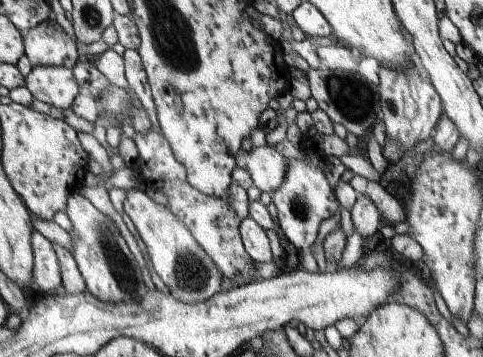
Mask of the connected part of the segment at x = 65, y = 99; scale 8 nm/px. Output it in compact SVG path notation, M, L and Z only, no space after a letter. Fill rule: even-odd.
M33 66L25 81L35 99L63 110L82 92L73 70L63 66Z

